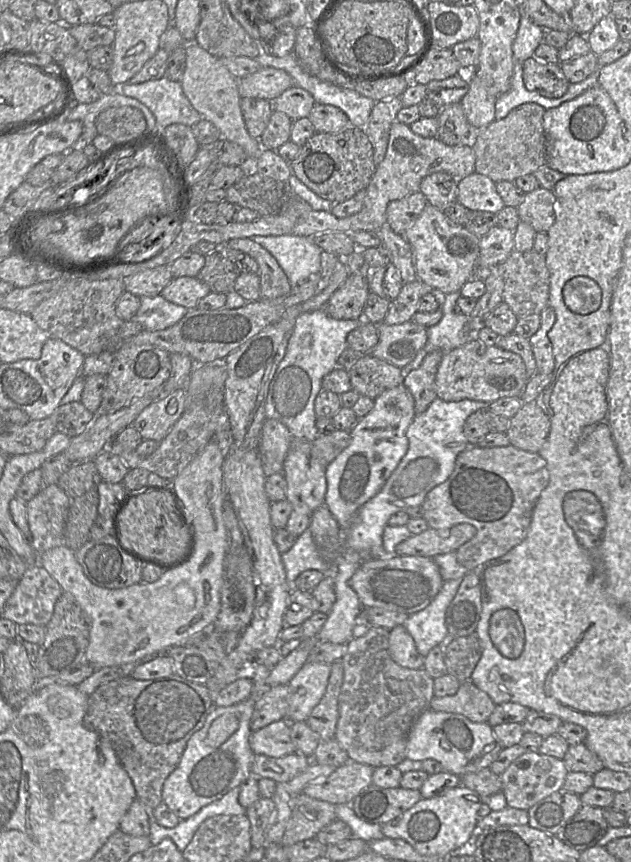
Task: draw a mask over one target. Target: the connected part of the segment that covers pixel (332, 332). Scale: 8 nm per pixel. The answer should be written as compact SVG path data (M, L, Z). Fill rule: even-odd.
M323 309L305 312L297 317L285 356L278 365L265 398L267 419L285 425L294 439L311 441L320 435L316 429L314 403L322 391L322 380L338 367L338 357L348 348L347 335L362 322L365 322L362 318L337 320L328 316Z

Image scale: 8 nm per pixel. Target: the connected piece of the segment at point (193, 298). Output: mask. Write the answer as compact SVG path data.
M177 277L170 281L160 295L171 303L193 309L209 293L210 288L197 277Z

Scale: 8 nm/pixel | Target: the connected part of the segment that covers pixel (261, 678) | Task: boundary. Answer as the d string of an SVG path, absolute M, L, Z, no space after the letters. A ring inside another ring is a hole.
M257 664L253 675L253 690L244 701L226 707L214 707L205 719L203 727L188 740L177 767L166 778L162 787L162 801L180 819L184 820L199 811L202 807L220 799L228 791L239 787L251 774L254 753L249 745L250 718L254 705L261 695L270 688L266 681L269 668ZM226 714L234 714L239 720L238 729L221 745L208 746L205 738L211 724Z

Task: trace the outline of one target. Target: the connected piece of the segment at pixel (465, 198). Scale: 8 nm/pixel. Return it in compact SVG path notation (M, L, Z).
M476 171L458 180L456 201L469 210L495 214L505 207L497 192L496 183Z

